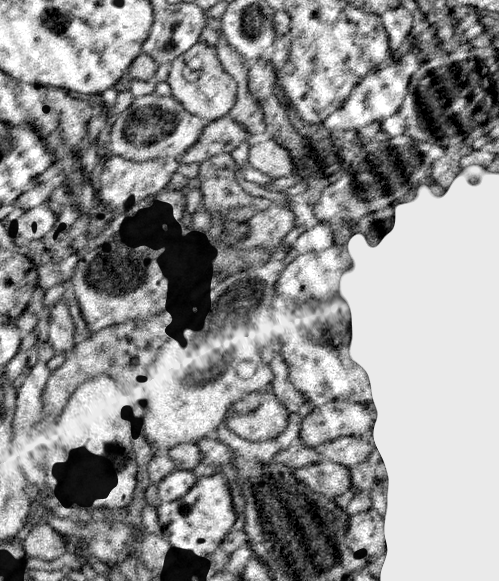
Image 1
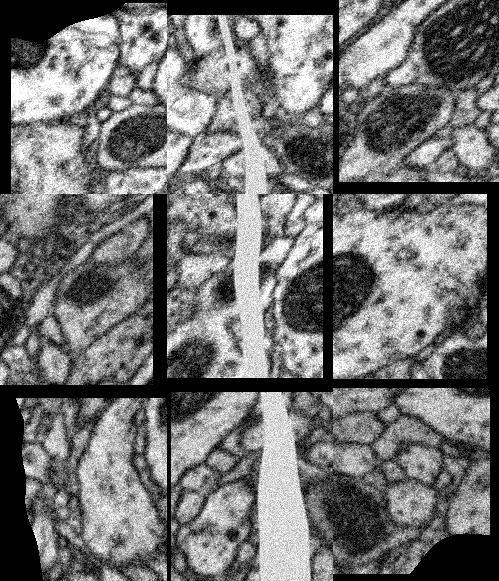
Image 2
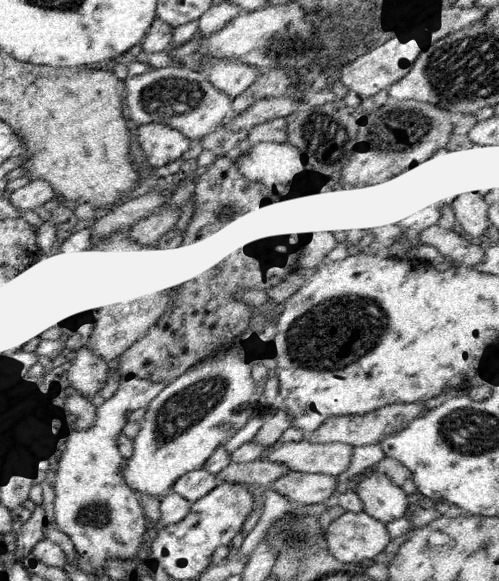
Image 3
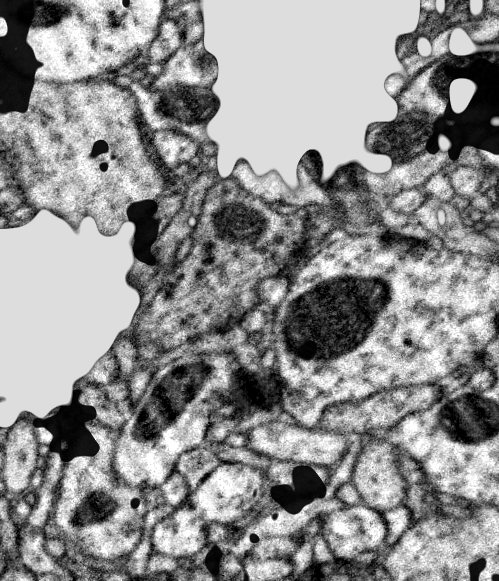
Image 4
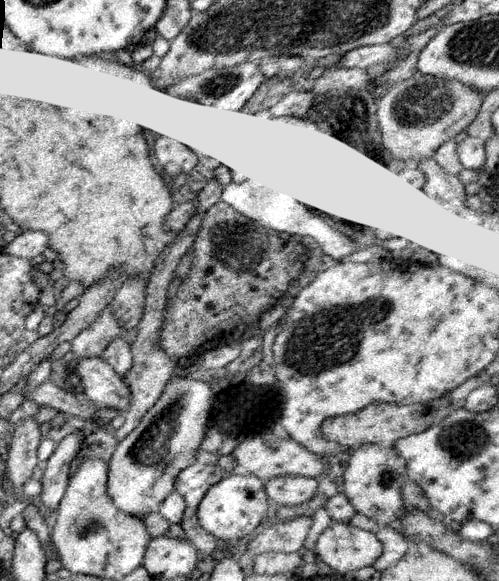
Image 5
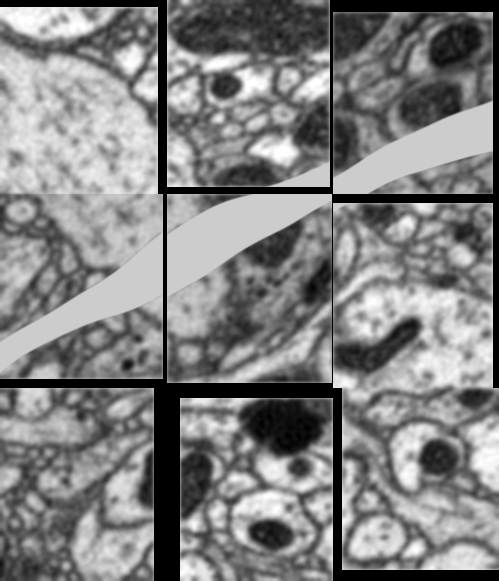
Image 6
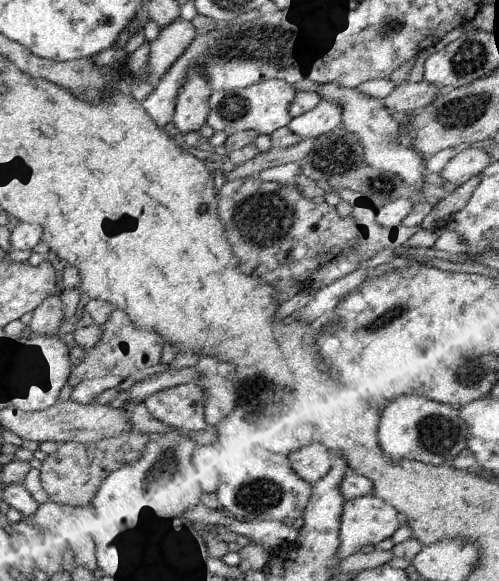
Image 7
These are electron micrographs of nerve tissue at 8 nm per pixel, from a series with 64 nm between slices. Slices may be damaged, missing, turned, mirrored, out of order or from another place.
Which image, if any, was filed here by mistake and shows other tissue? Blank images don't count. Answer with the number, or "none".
none

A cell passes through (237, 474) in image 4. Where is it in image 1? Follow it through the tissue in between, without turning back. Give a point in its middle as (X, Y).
(194, 527)

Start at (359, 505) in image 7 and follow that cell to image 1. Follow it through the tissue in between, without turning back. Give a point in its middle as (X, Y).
(367, 535)

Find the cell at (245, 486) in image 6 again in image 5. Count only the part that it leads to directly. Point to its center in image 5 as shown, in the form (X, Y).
(192, 484)

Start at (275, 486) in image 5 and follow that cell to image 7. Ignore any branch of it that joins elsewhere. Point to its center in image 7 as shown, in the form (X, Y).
(313, 462)

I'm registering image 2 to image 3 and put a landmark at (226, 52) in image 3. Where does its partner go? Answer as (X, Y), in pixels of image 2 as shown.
(188, 89)

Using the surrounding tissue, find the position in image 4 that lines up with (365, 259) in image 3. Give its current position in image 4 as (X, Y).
(361, 241)

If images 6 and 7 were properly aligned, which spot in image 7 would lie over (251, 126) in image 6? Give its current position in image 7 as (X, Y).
(254, 152)

